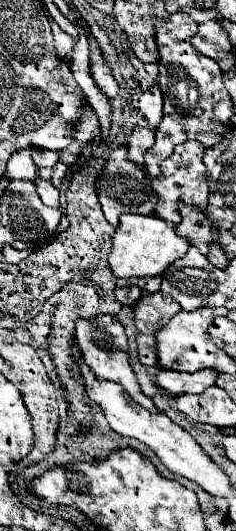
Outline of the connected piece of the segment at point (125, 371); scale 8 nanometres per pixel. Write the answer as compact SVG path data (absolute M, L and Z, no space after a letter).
M101 314L97 318L83 318L77 322L77 334L75 334L75 342L77 342L77 348L81 350L81 356L85 360L85 364L93 370L93 374L97 376L97 380L111 380L111 382L117 382L125 388L125 392L139 404L143 406L145 410L153 412L153 414L163 414L149 396L143 394L139 382L137 382L137 374L135 370L131 368L129 364L129 344L127 344L127 336L125 336L125 330L121 326L121 322L115 318L115 316L107 316L107 314Z

